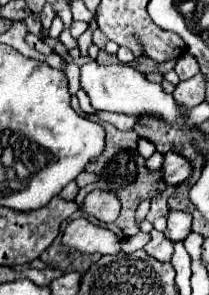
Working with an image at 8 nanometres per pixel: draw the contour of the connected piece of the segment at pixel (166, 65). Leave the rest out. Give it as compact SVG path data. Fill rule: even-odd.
M142 57L140 61L138 61L138 59L134 61L134 69L140 71L142 75L148 75L148 73L168 73L168 71L174 69L174 65L176 65L176 59L156 63L156 61L148 59L148 57Z

